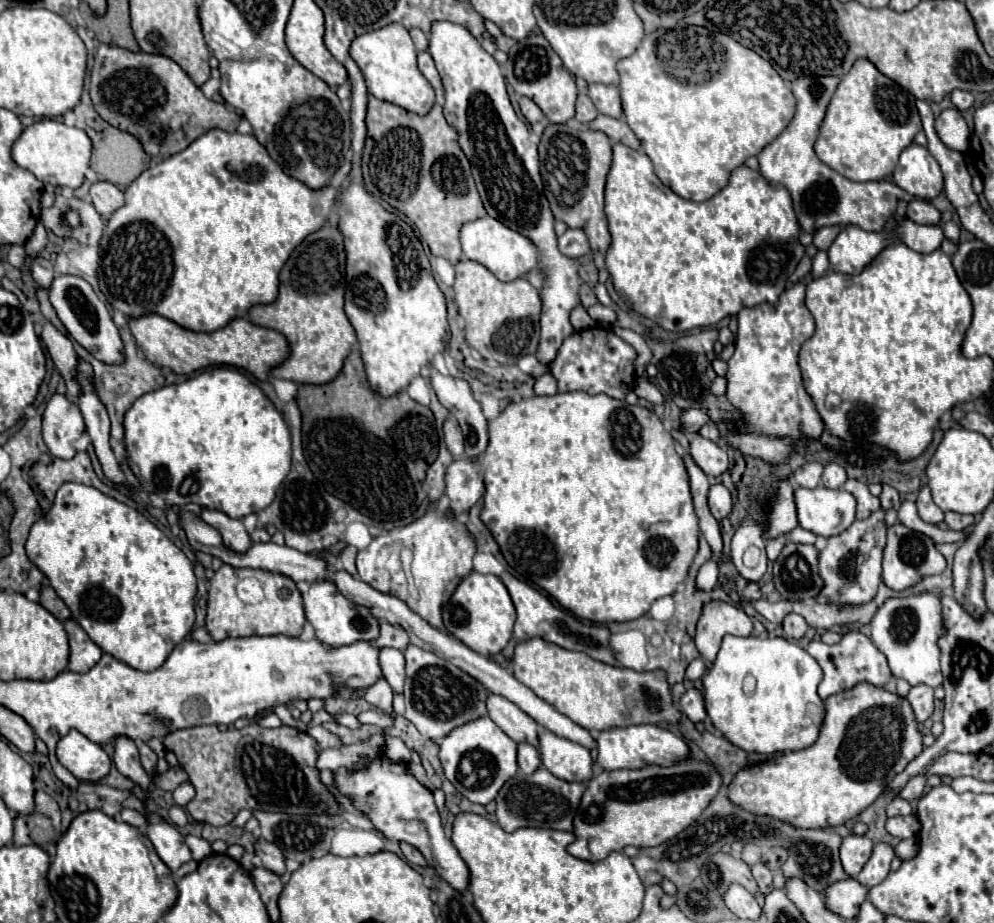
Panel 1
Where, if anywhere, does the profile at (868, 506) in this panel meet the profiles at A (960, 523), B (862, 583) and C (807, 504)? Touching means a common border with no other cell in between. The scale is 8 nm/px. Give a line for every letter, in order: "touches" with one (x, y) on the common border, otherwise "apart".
A: apart
B: touches (868, 516)
C: touches (854, 499)

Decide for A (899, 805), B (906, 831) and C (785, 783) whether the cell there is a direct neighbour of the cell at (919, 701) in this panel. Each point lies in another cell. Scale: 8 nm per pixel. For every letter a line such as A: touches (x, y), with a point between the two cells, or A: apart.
A: apart
B: apart
C: touches (914, 712)

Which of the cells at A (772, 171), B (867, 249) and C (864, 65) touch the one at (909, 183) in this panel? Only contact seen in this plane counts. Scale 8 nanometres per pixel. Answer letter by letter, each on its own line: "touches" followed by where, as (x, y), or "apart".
A: touches (902, 188)
B: apart
C: touches (899, 157)

